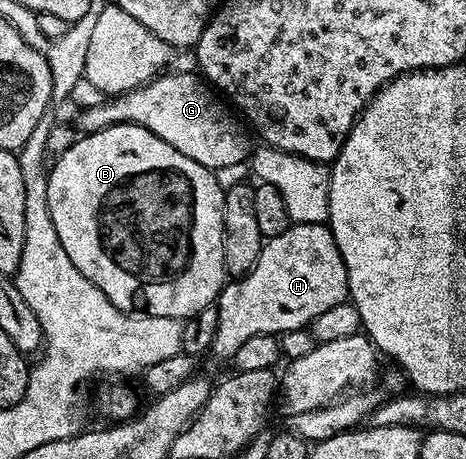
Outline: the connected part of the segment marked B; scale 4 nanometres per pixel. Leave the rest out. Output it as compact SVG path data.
M114 124L100 132L85 134L77 138L72 148L59 155L51 164L48 172L48 204L50 217L54 217L54 229L58 229L58 241L62 241L62 249L66 249L66 257L74 261L78 273L86 277L108 300L120 311L143 313L154 317L170 317L181 321L188 320L207 307L213 306L220 298L220 292L226 286L224 270L224 226L222 225L222 205L225 190L220 188L216 180L216 172L203 167L198 161L191 160L180 153L173 145L167 144L161 137L140 127L138 124Z

